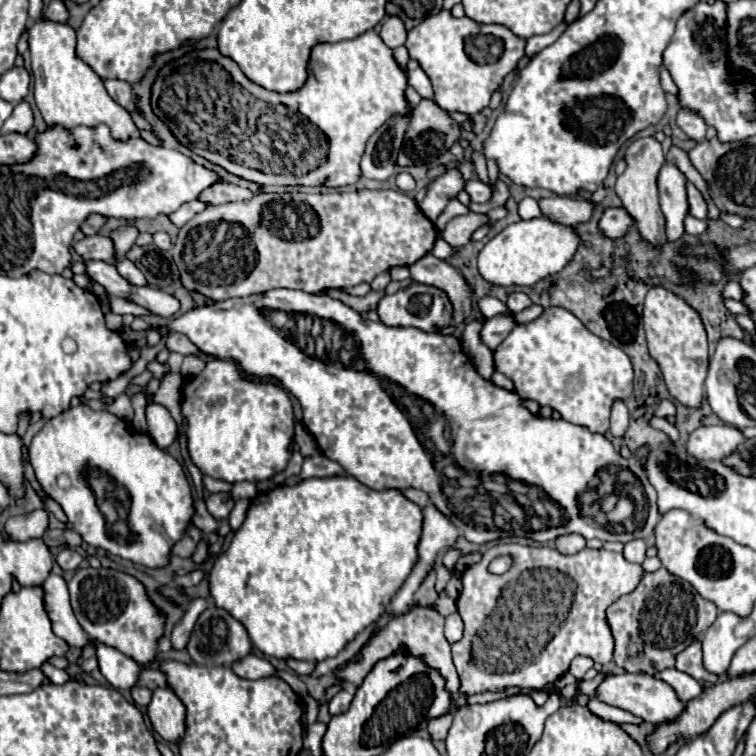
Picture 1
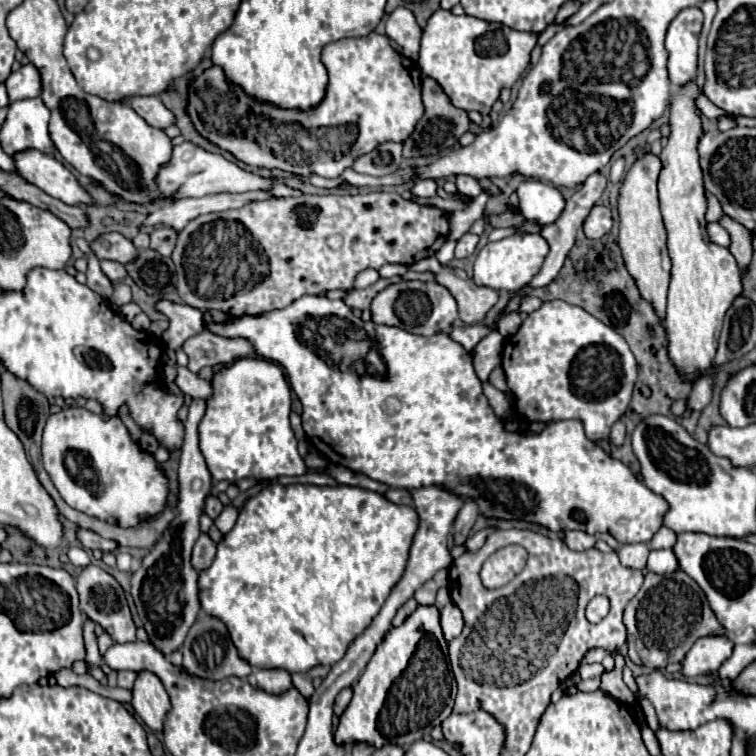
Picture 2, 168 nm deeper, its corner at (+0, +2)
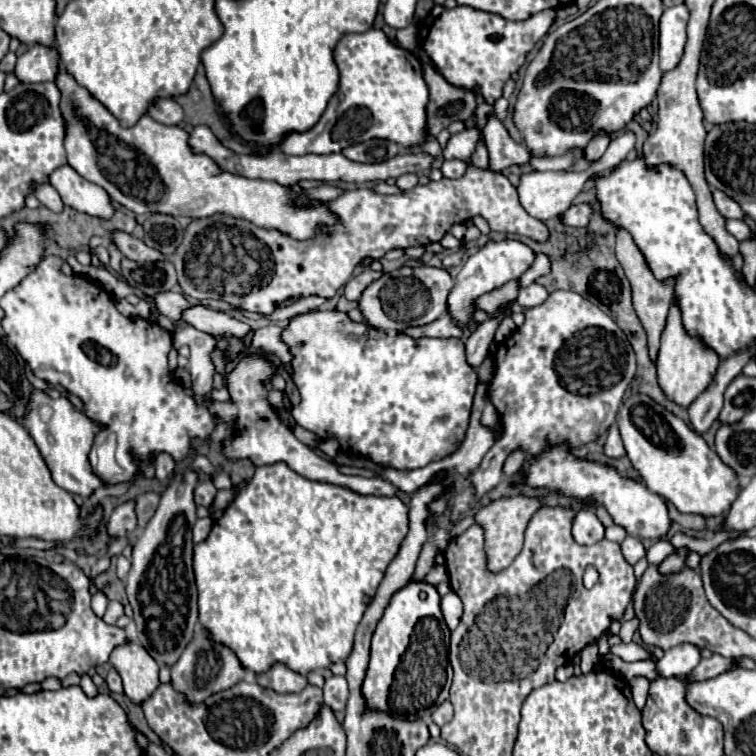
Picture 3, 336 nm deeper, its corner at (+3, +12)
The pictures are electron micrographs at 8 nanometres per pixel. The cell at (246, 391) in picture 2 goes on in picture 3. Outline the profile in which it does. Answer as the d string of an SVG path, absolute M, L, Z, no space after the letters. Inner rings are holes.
M245 356L243 360L239 360L237 368L225 376L233 402L229 402L229 404L227 402L211 402L209 404L209 412L219 416L221 420L225 420L237 432L237 436L233 436L231 440L227 440L223 444L225 454L229 458L249 458L255 466L285 462L285 464L289 464L291 470L299 472L301 476L305 476L309 480L343 486L343 488L349 488L349 490L363 494L363 496L369 496L369 494L395 496L397 488L391 482L387 482L379 476L377 478L363 478L363 476L341 474L339 466L333 460L323 458L323 456L315 454L309 446L301 444L295 438L295 434L285 424L281 424L277 414L271 410L269 402L267 402L267 388L263 386L263 380L267 380L267 378L269 378L273 388L277 388L277 390L285 388L285 380L281 376L273 376L271 362L267 362L265 358L259 358L259 356Z

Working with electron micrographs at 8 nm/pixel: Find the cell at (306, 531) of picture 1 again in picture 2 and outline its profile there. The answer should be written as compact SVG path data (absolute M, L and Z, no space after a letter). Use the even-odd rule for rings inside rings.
M272 484L244 504L244 508L240 510L236 526L218 542L218 552L216 552L212 566L208 570L200 572L200 580L198 580L200 604L208 614L218 616L222 622L226 622L226 626L230 630L230 638L236 644L240 656L256 668L284 668L288 672L306 672L318 664L332 666L334 662L338 662L346 654L348 644L360 632L364 632L364 628L380 612L386 596L392 590L392 586L404 574L404 568L408 562L408 550L410 550L412 538L416 534L416 528L418 528L418 514L412 506L394 504L386 496L372 492L372 490L364 490L358 486L346 486L346 484L338 484L338 486L314 486L314 484L282 486L282 484Z

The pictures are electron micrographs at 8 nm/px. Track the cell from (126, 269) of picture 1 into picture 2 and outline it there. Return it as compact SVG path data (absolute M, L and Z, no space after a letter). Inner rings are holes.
M102 260L102 272L112 280L112 282L120 282L128 276L126 268L120 262L110 262L110 260Z

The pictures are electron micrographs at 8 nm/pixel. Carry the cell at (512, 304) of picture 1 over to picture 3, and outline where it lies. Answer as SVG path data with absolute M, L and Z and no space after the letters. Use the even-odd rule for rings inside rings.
M533 282L531 286L521 288L521 292L519 292L519 300L517 300L517 302L521 304L523 310L529 310L529 308L533 308L533 306L543 304L543 302L547 300L547 296L549 296L549 292L545 290L545 286Z

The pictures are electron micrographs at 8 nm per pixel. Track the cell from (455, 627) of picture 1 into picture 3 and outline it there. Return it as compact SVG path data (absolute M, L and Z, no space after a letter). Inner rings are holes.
M449 592L447 596L441 598L441 610L443 610L445 624L449 626L449 630L455 630L457 624L459 624L459 620L461 620L461 614L463 614L461 598L455 592Z

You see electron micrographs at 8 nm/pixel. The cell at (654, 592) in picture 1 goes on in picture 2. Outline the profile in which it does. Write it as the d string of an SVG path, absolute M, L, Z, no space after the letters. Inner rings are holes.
M682 570L672 574L648 572L640 592L624 608L624 626L628 632L628 658L634 664L658 670L664 670L672 662L680 662L698 638L722 630L702 588Z

